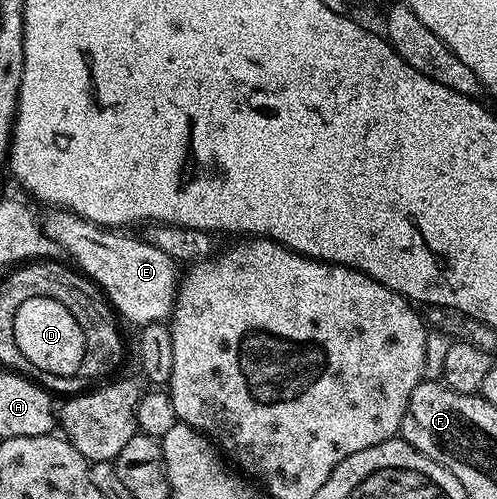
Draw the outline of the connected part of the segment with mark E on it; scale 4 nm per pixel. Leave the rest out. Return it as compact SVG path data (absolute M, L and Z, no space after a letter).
M55 209L50 214L45 222L48 238L61 245L70 258L79 262L78 270L98 285L99 290L107 296L107 302L124 320L127 318L134 325L142 325L161 323L170 316L181 278L176 260L161 253L161 249L147 242L146 238L134 239L127 235L131 233L99 227L80 215L72 215L70 211Z

